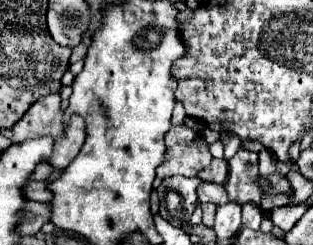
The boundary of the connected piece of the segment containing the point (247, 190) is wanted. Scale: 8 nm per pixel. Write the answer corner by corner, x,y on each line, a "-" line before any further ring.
241,148
229,160
229,178
225,182
225,190
229,200
239,204
245,202
261,202
261,188
259,188
259,156
257,152

